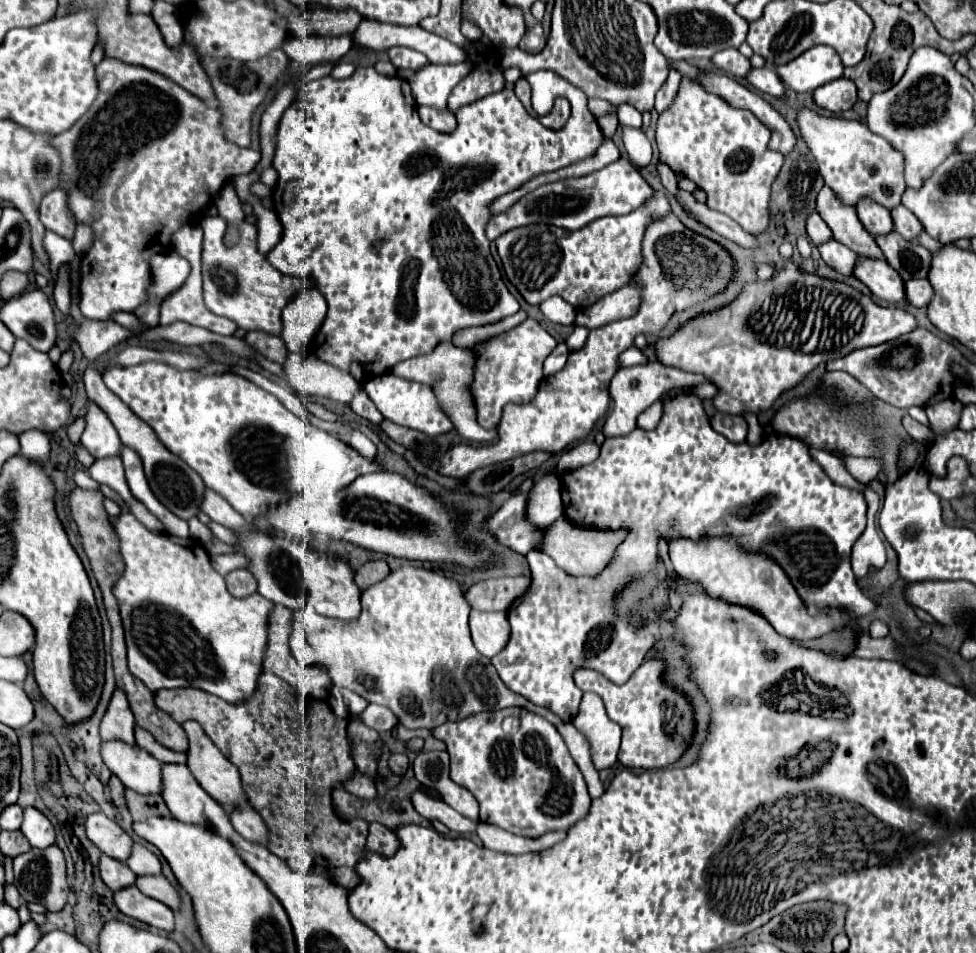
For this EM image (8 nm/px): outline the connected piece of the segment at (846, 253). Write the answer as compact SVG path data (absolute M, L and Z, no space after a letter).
M830 239L818 245L818 251L832 269L836 269L842 275L852 275L852 263L856 263L856 253L852 249L844 247L836 239Z

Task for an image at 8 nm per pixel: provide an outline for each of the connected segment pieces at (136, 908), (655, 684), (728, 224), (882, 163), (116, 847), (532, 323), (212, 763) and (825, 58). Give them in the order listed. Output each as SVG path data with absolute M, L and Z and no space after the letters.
M134 885L116 891L114 893L114 903L124 915L128 915L132 919L138 919L146 925L152 925L152 927L168 931L168 933L174 931L174 913L172 913L172 909L166 907L164 903L156 901L156 899L146 897Z
M660 659L644 661L624 685L610 683L602 673L592 669L576 669L574 681L582 691L594 691L604 699L608 717L622 727L620 763L634 769L658 769L676 763L688 749L696 723L692 715L680 715L688 711L688 697L664 681L666 663Z
M680 191L680 199L682 203L694 213L698 215L712 231L716 231L718 235L726 237L728 241L734 241L736 245L742 245L746 249L756 249L758 247L758 241L754 235L746 233L736 221L732 221L730 217L726 217L724 213L716 213L712 209L708 209L704 203L696 203L696 199L692 197L692 193L686 193L686 191Z
M800 109L798 113L800 131L808 143L824 183L840 195L842 203L858 203L860 197L870 197L876 203L892 209L900 205L900 197L906 189L904 183L904 155L894 149L886 139L872 133L866 123L850 119L834 119L820 115L810 109Z
M102 811L90 813L86 817L86 837L108 857L116 861L126 861L132 849L132 839L122 831L122 827L110 821Z
M527 318L518 327L474 347L474 381L470 383L470 393L476 405L476 421L484 429L492 429L500 423L504 405L532 401L544 377L542 363L556 345L556 339L536 320Z
M186 721L182 723L182 729L188 735L190 747L188 747L188 769L192 771L192 775L196 777L198 785L216 801L224 803L240 803L246 801L244 789L240 789L240 773L238 769L220 753L220 749L208 739L208 735L202 731L202 727L196 721Z
M816 45L804 55L796 57L794 63L776 67L776 71L792 91L814 91L820 85L840 79L844 65L840 63L836 49L828 45Z

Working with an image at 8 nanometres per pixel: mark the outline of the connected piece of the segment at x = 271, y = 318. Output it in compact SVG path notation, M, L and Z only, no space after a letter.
M204 217L202 219L202 231L204 231L204 243L202 243L202 281L204 281L204 303L214 315L228 317L238 327L252 331L268 331L272 335L280 335L280 311L284 309L284 303L296 291L302 291L306 285L312 287L312 283L306 283L302 279L292 279L286 275L280 275L264 255L256 249L256 227L250 223L238 223L236 229L240 233L240 239L236 245L226 245L224 235L228 229L228 223L224 217Z

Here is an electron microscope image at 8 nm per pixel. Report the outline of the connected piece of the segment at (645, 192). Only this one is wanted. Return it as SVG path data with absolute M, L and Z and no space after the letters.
M618 159L616 163L612 163L612 165L608 165L608 167L600 169L600 171L594 171L590 175L584 175L584 177L578 177L578 179L572 177L572 179L562 179L562 181L556 181L556 183L548 183L548 185L542 185L536 191L524 195L508 211L490 217L490 221L486 225L486 237L490 241L496 241L500 235L504 235L504 233L508 233L508 231L512 231L516 227L524 227L524 225L532 225L532 223L546 223L546 225L562 227L566 231L576 231L576 229L586 227L588 223L592 223L598 217L628 215L630 211L640 207L646 199L650 199L650 195L652 195L652 187L644 181L644 177L638 173L638 169L628 159Z

